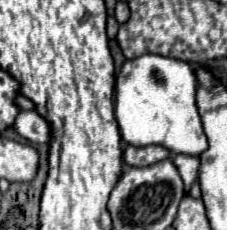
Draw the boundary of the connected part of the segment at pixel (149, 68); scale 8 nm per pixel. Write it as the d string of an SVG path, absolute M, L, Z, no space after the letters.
M143 54L125 60L115 78L115 120L121 130L121 140L131 146L163 146L173 154L201 156L207 150L197 110L197 78L191 64L159 54Z

